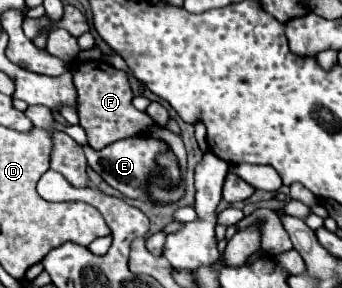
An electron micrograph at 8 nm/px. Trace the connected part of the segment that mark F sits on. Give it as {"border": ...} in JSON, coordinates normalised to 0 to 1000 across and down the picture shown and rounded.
{"border":[[[292,205],[211,212],[205,240],[228,323],[228,365],[222,365],[234,406],[228,434],[251,455],[257,503],[269,517],[304,517],[333,490],[374,483],[392,469],[421,469],[444,441],[444,413],[386,365],[392,330],[374,295],[374,260],[363,247],[345,247],[327,226],[298,219]]]}

